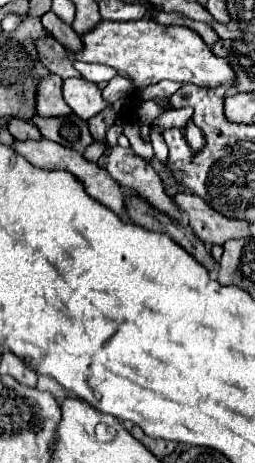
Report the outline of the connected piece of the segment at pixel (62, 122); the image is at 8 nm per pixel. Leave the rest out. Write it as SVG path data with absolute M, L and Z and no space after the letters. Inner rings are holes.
M35 113L31 121L37 125L37 129L45 139L71 147L79 153L85 149L85 145L93 143L93 135L89 131L87 121L83 121L75 113L65 117L41 117Z

